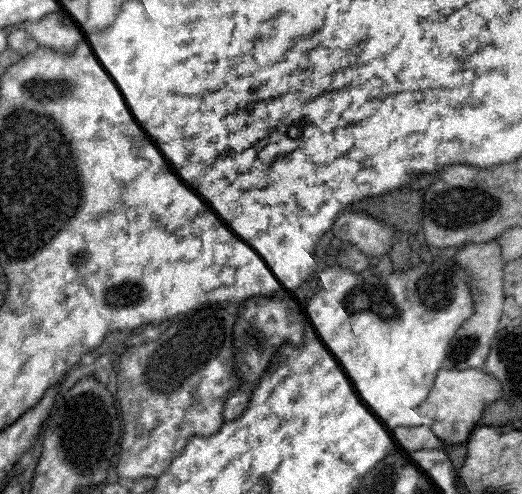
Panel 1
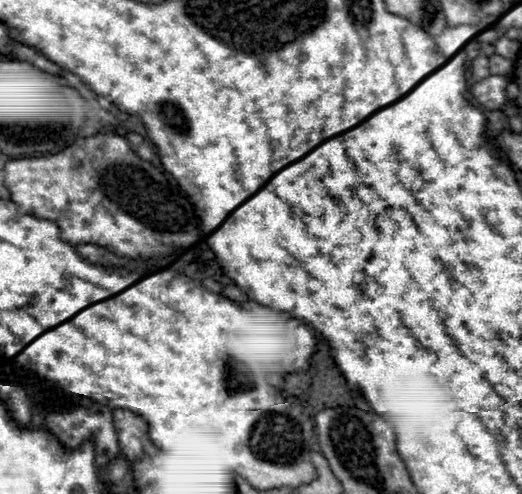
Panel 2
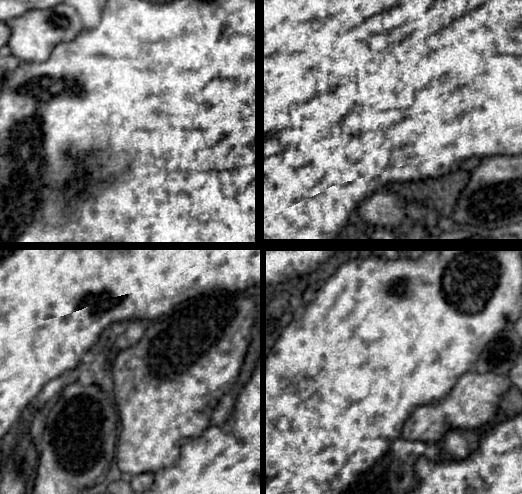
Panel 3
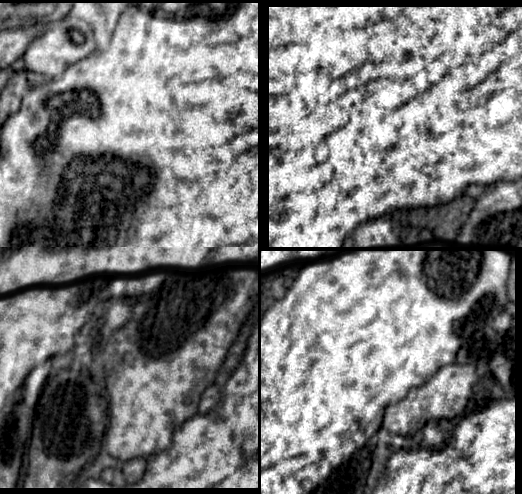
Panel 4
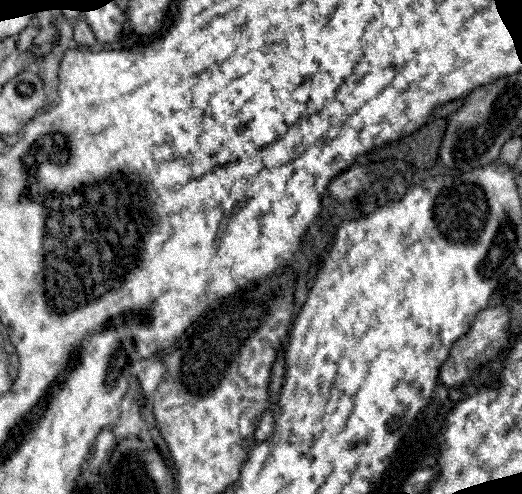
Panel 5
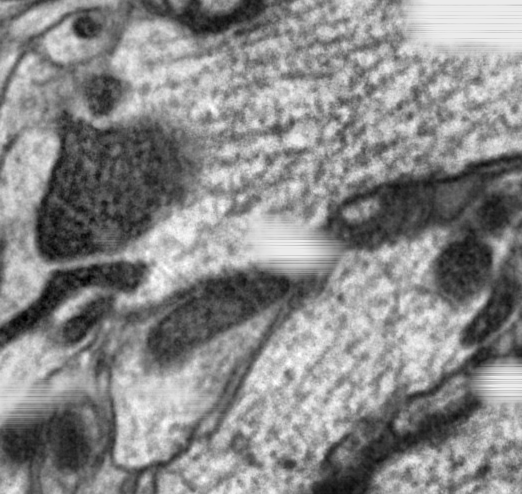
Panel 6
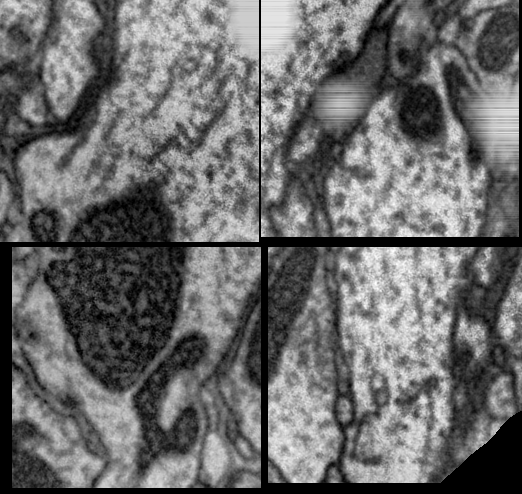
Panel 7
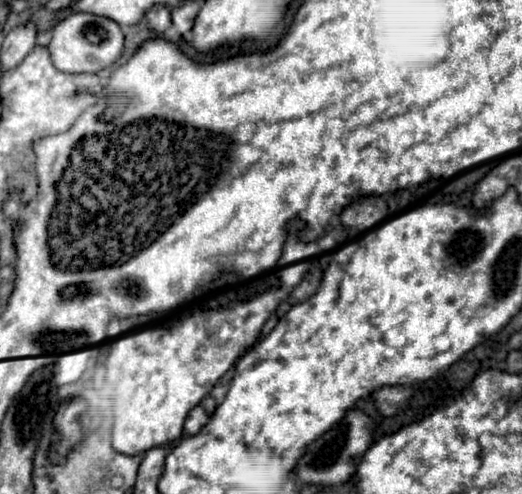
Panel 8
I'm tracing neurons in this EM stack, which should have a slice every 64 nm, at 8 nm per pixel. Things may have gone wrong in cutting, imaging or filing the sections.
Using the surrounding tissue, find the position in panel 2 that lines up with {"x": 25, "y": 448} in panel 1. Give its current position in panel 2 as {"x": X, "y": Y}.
{"x": 5, "y": 61}

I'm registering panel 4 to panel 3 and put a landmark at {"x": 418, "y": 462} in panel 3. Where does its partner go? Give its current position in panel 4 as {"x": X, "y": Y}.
{"x": 397, "y": 456}

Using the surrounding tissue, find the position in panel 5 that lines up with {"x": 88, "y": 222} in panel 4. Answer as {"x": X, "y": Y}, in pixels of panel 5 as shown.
{"x": 87, "y": 260}

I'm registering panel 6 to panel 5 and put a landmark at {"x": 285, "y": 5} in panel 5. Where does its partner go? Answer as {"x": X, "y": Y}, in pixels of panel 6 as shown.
{"x": 356, "y": 23}

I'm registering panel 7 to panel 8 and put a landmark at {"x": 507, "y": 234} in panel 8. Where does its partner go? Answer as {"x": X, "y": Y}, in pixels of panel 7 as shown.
{"x": 441, "y": 69}

